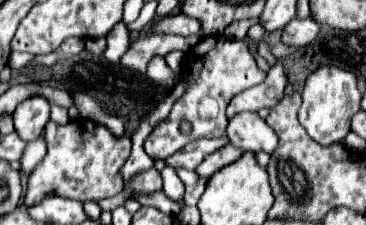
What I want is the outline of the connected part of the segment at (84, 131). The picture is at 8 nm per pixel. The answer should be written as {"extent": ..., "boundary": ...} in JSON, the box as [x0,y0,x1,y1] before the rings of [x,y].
{"extent":[22,118,132,208],"boundary":[[[82,118],[74,120],[74,122],[68,122],[66,126],[54,124],[50,120],[44,128],[44,136],[46,136],[48,152],[46,152],[44,160],[28,176],[26,194],[24,194],[24,200],[22,200],[22,204],[26,208],[30,208],[34,204],[40,204],[42,200],[46,200],[46,196],[62,196],[62,198],[70,198],[70,200],[78,200],[78,202],[98,202],[102,198],[116,196],[118,192],[124,190],[124,180],[122,180],[120,170],[130,156],[132,142],[130,142],[128,136],[114,138],[106,126],[96,124],[92,120],[82,120]]]}

